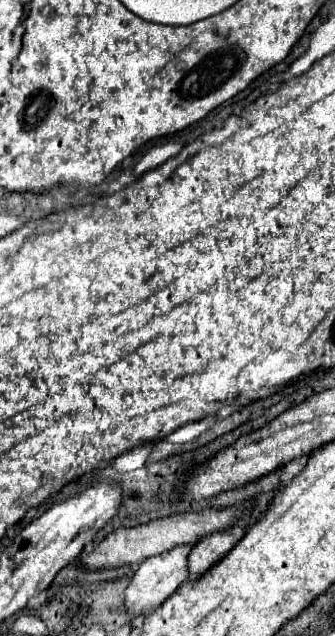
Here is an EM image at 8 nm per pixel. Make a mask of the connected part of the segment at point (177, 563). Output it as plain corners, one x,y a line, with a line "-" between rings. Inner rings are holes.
193,544
177,546
173,550
165,550
153,558
147,558
139,564
129,588
125,590
125,610
131,616
147,616
151,610
155,610
159,604
163,604
189,576
187,568
187,556
191,552

